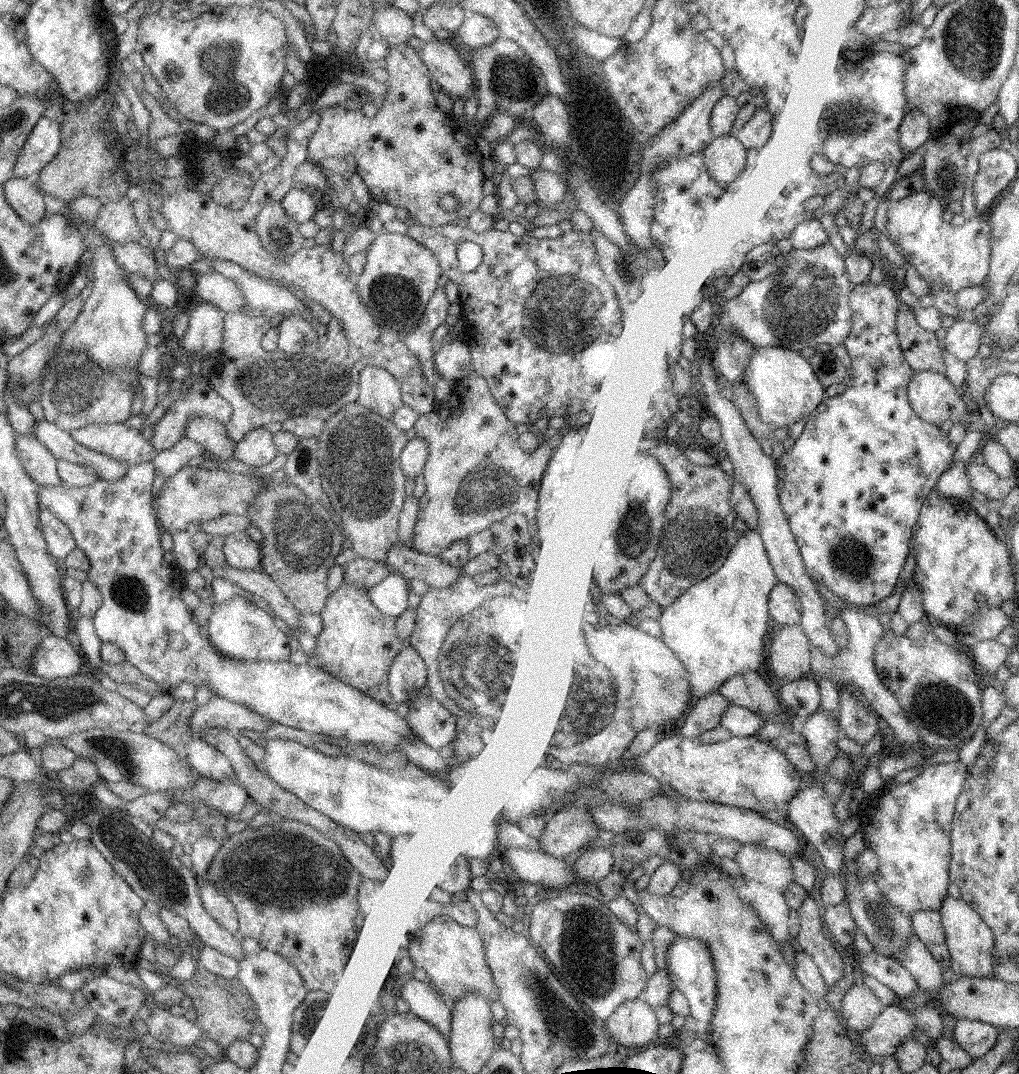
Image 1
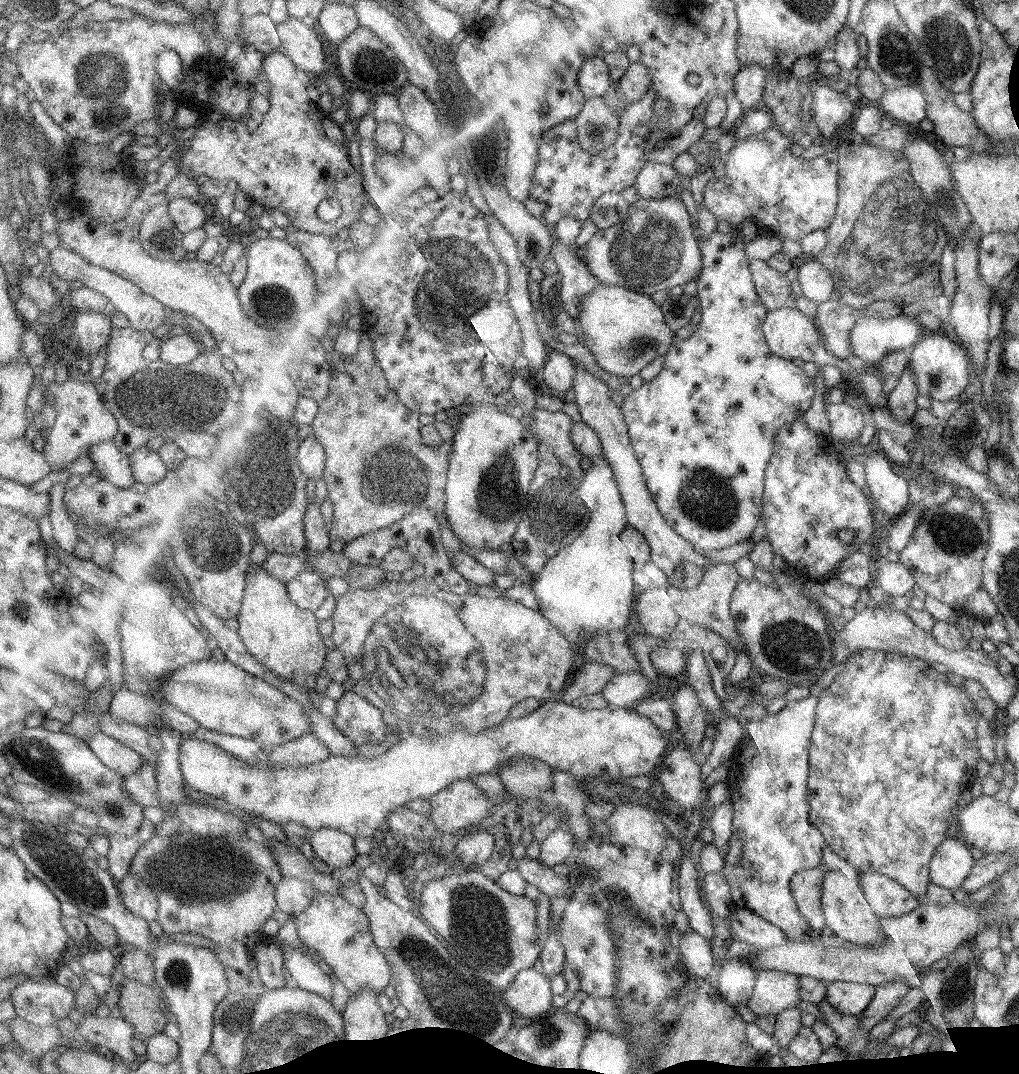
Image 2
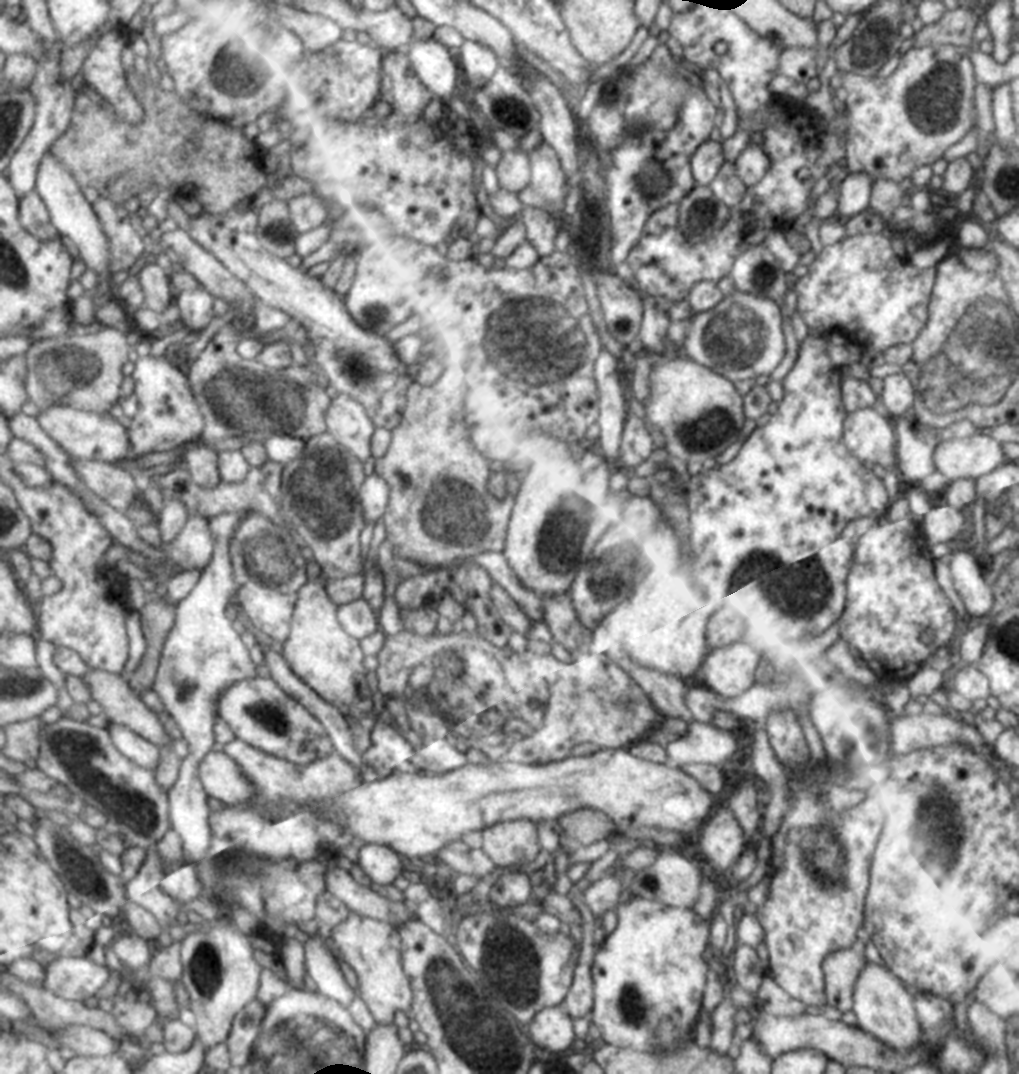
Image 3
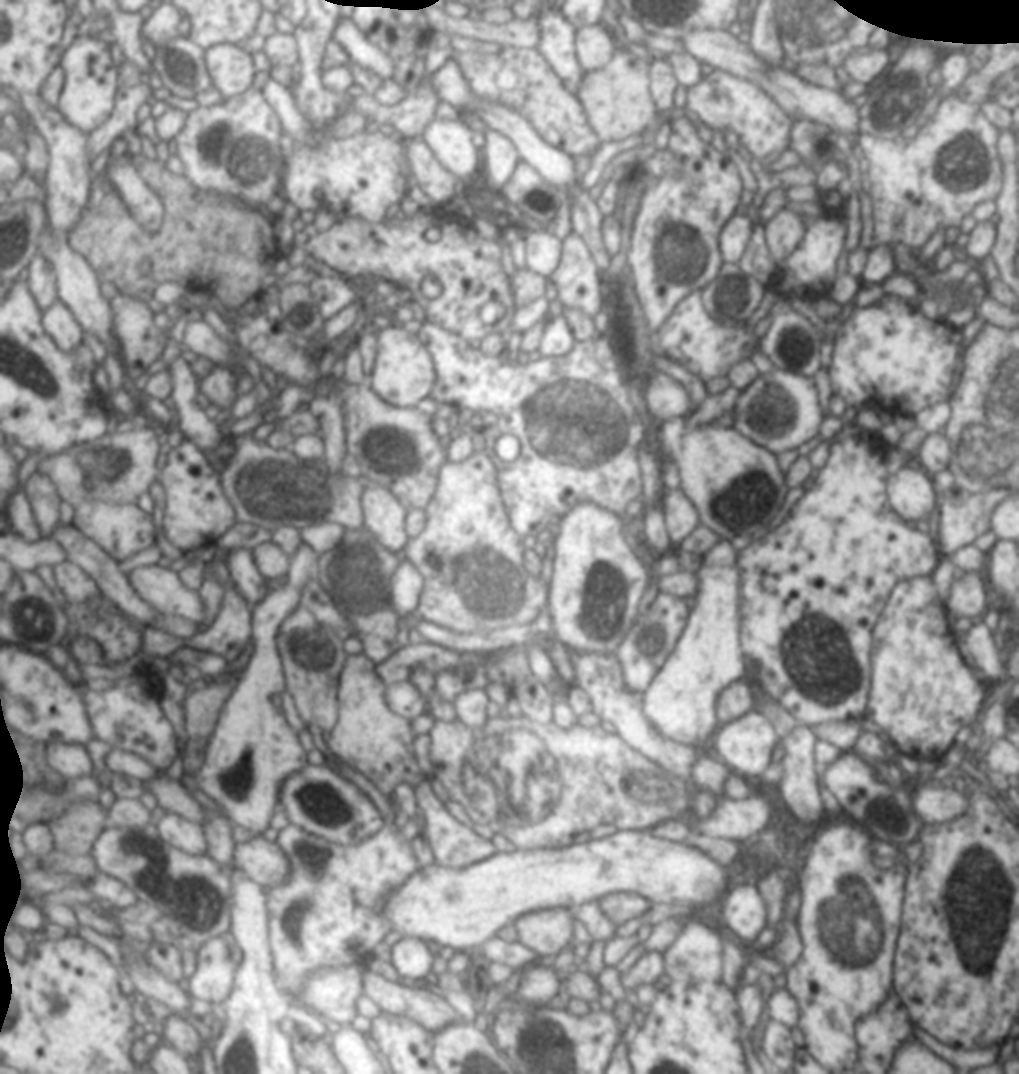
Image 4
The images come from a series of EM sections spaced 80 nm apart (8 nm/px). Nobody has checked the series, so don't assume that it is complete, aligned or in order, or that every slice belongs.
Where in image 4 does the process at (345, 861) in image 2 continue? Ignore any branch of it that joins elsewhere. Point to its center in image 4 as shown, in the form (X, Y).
(411, 957)

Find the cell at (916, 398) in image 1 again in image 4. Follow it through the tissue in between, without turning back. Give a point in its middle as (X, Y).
(911, 494)

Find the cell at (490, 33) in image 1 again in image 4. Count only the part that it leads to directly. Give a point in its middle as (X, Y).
(501, 158)

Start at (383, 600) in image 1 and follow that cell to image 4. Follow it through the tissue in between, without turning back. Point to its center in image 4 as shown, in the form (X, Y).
(406, 699)

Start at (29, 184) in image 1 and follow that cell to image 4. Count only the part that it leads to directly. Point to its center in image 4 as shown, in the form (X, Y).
(60, 321)

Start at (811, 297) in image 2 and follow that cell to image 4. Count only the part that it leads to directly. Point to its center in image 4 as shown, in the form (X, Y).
(935, 452)

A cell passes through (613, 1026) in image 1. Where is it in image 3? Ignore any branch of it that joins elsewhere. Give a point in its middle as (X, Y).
(551, 1029)

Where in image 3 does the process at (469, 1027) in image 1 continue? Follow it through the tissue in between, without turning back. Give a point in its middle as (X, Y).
(384, 1050)

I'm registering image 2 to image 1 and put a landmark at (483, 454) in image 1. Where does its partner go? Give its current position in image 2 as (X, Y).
(387, 446)

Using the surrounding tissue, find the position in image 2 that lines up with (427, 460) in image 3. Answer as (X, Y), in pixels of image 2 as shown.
(356, 421)

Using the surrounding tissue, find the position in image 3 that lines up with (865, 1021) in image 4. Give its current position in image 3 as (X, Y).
(830, 951)

